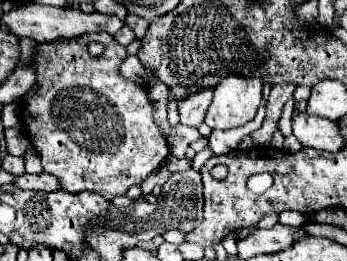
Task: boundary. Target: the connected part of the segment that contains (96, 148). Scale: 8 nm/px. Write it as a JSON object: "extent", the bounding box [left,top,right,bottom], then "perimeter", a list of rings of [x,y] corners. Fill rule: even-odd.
{"extent":[23,33,169,199],"perimeter":[[[87,33],[77,39],[41,43],[37,49],[35,85],[39,85],[39,91],[29,99],[25,97],[23,131],[41,155],[43,171],[57,177],[61,191],[95,191],[105,199],[111,199],[113,195],[125,195],[131,185],[141,185],[155,169],[159,169],[169,155],[167,141],[153,121],[147,89],[119,75],[119,65],[125,57],[125,47],[121,47],[109,33]],[[89,43],[101,43],[105,49],[103,55],[93,57],[89,53]]]}

